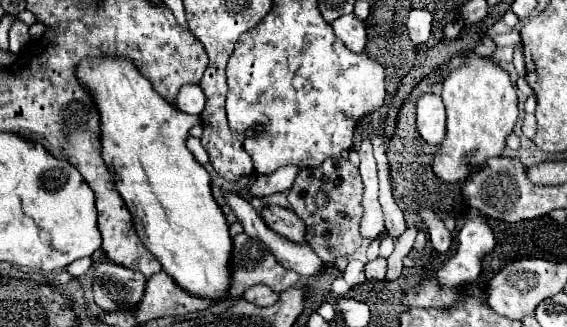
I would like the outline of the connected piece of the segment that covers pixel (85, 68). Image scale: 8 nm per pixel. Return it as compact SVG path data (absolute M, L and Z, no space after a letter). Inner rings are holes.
M84 59L78 67L78 77L92 93L102 123L102 157L112 169L116 189L134 217L134 225L144 247L162 263L162 269L186 291L198 297L222 301L228 291L230 271L228 255L232 251L232 237L228 223L210 193L210 175L186 149L186 135L194 125L201 124L199 116L188 115L164 101L138 69L124 59Z

